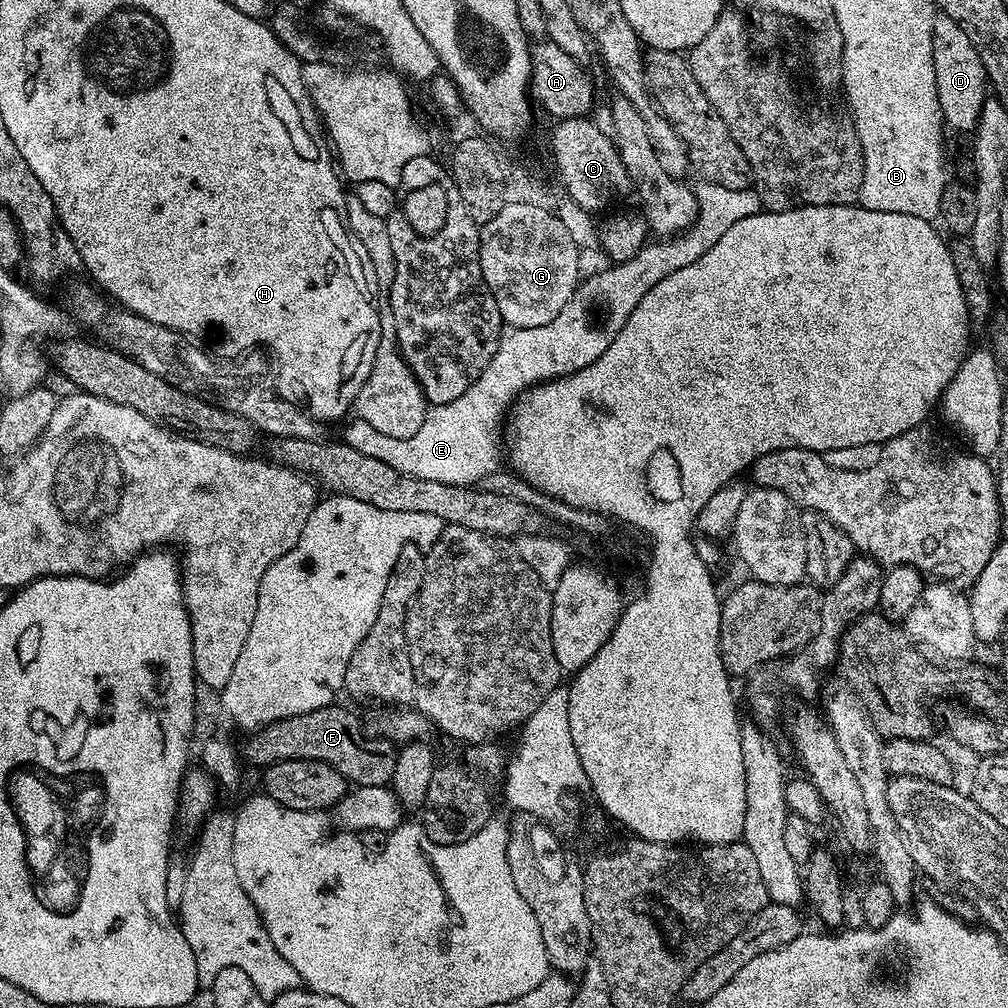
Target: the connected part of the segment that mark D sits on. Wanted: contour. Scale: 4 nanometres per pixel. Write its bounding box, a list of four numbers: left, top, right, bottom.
[931,12,988,131]

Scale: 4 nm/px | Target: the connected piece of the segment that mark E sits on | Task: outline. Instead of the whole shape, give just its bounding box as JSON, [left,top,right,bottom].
[342,179,763,485]

